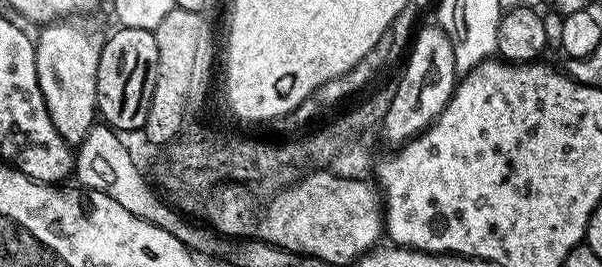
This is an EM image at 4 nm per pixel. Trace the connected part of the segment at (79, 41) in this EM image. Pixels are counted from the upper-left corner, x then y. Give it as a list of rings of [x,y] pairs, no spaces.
[[[60,19],[56,22],[51,22],[47,26],[43,26],[39,30],[39,37],[35,38],[34,54],[36,55],[37,82],[40,83],[41,94],[44,95],[45,106],[48,107],[49,118],[52,119],[53,126],[56,127],[58,133],[66,141],[67,145],[77,147],[82,144],[84,138],[91,126],[95,124],[97,118],[96,105],[96,71],[99,70],[100,51],[102,50],[103,34],[99,34],[94,28],[88,27],[86,24],[80,24],[80,21],[70,19]]]

